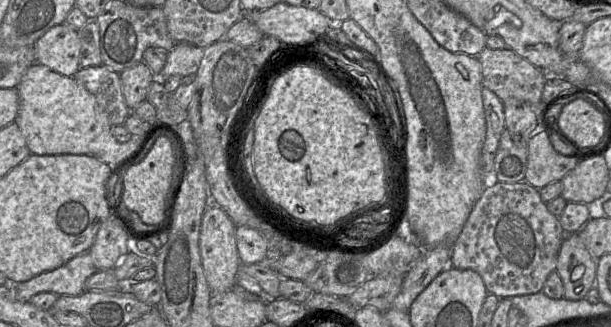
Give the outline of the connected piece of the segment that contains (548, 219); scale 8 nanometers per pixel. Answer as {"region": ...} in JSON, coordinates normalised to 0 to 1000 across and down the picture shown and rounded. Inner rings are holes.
{"region":[[[861,554],[845,560],[813,557],[799,572],[774,639],[738,761],[738,813],[769,823],[791,853],[799,896],[818,914],[876,899],[887,890],[897,844],[910,829],[912,786],[926,725],[915,664],[899,648],[885,609],[882,578]]]}

